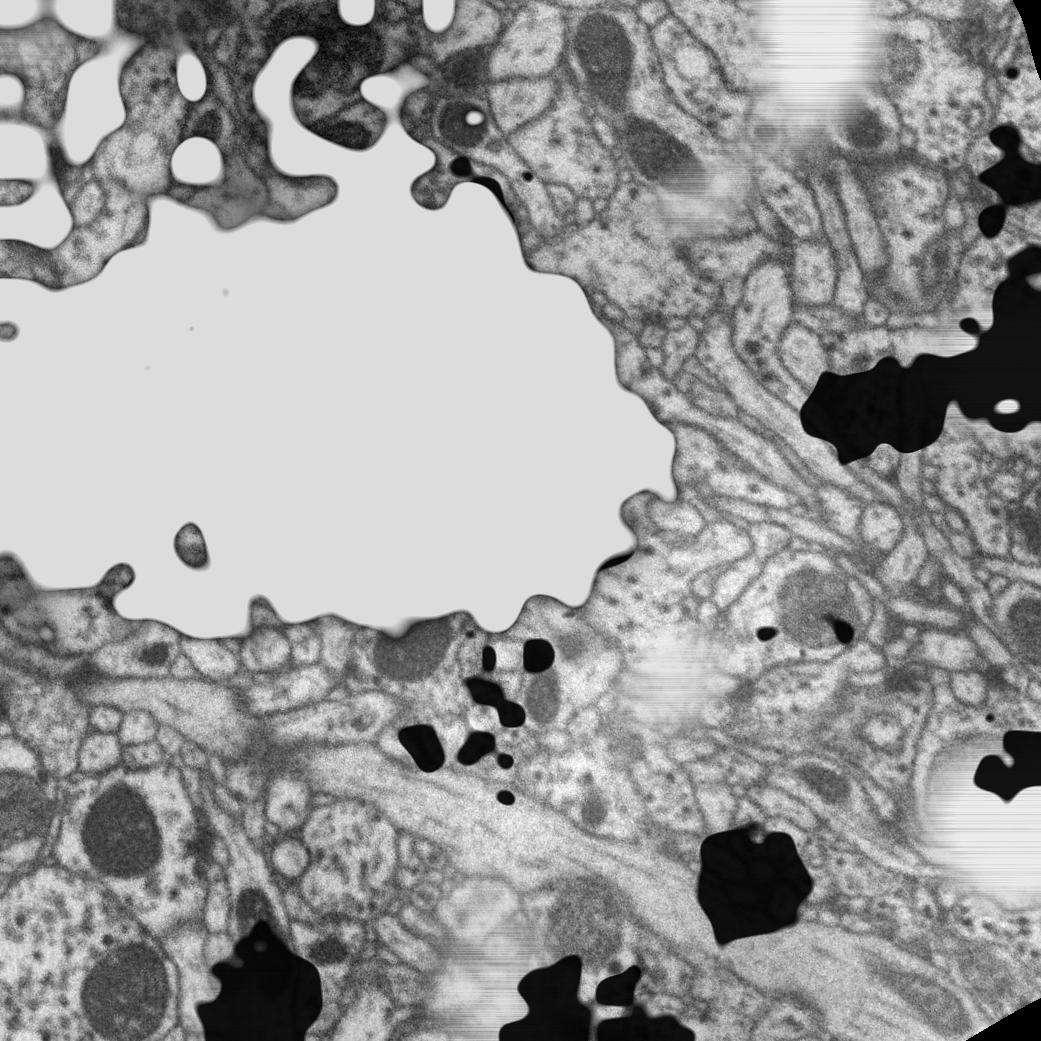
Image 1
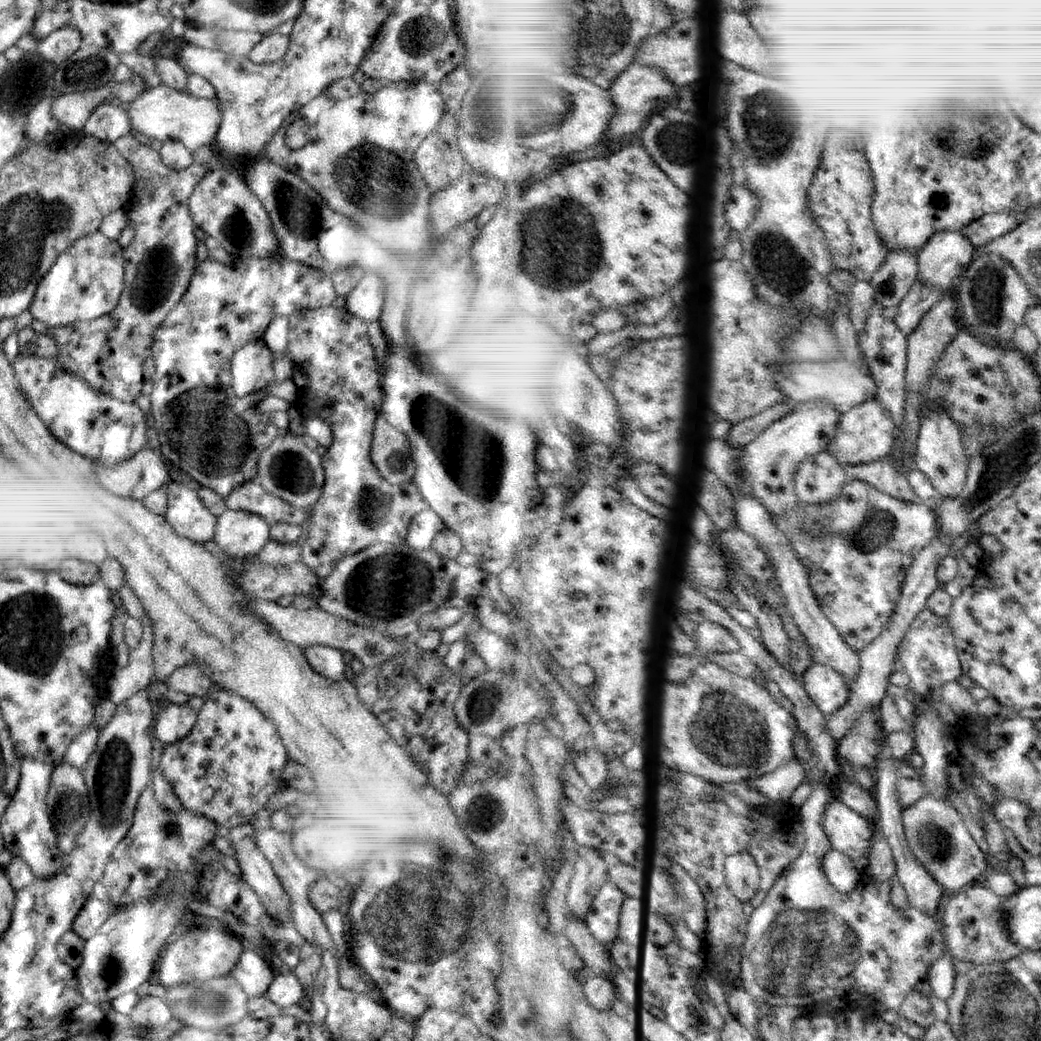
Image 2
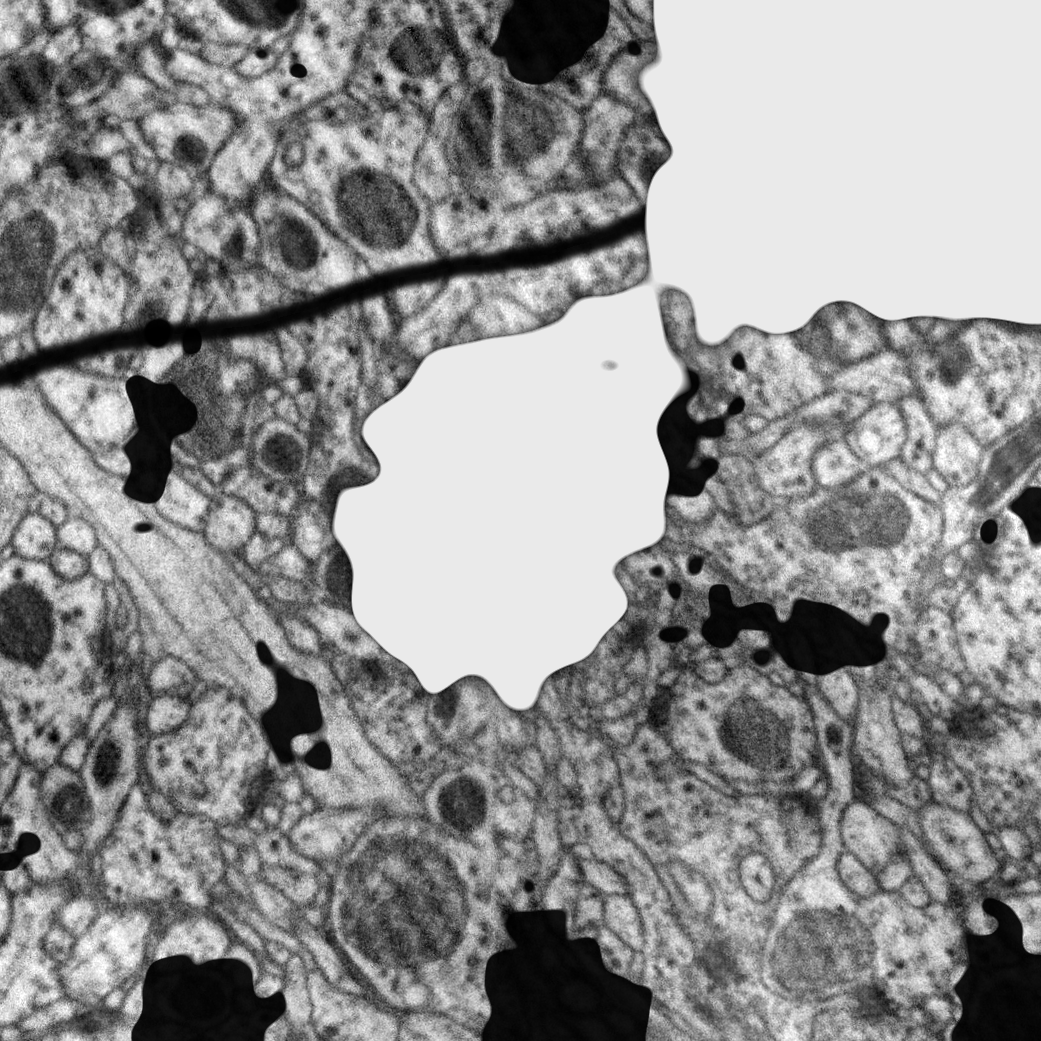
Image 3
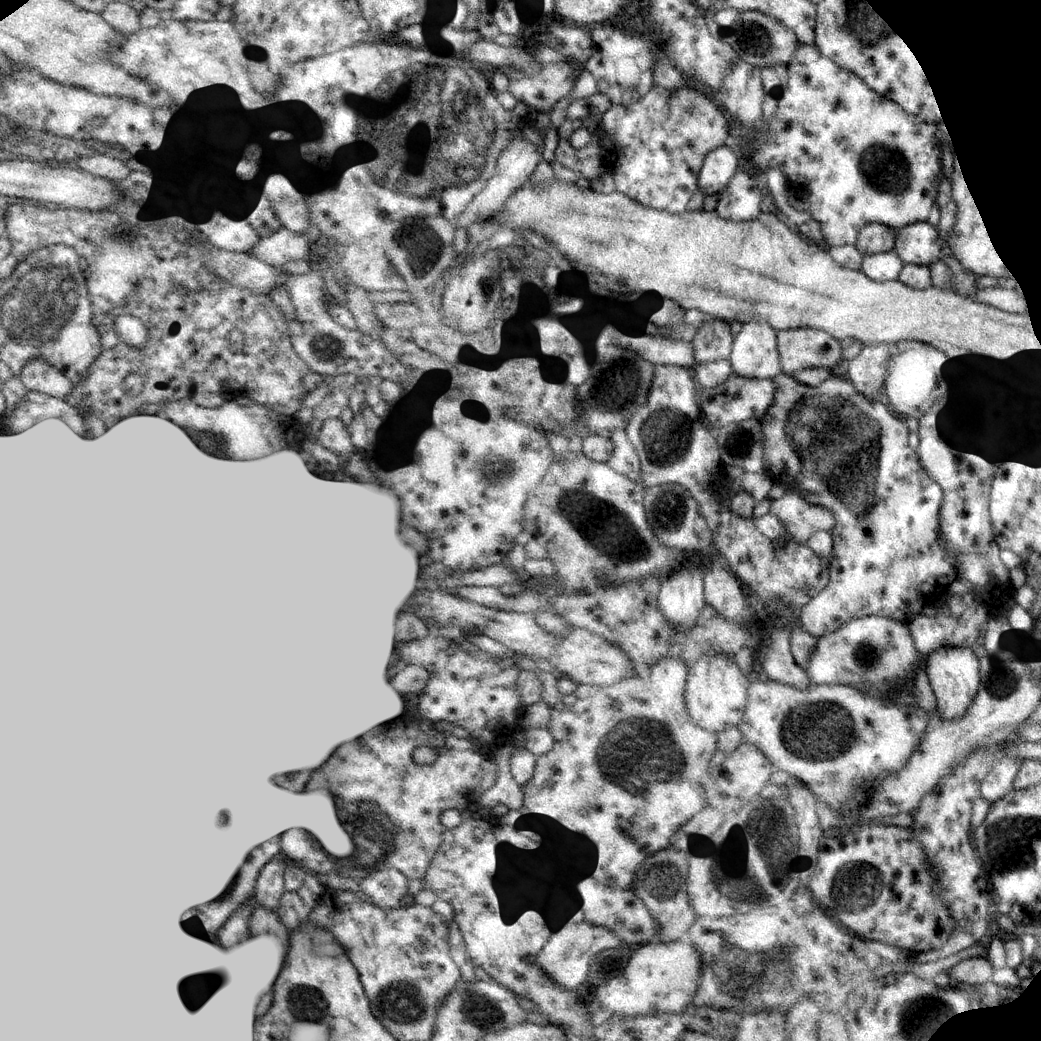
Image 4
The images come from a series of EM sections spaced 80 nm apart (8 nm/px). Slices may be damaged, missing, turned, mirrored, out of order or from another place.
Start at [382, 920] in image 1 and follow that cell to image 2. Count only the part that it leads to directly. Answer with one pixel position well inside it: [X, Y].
[255, 870]

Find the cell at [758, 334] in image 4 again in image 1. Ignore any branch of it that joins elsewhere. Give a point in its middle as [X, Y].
[265, 651]

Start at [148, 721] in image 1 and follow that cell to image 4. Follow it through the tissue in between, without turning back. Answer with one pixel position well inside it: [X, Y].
[884, 266]

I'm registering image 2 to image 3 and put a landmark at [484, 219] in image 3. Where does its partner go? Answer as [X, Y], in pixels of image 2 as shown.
[495, 194]

